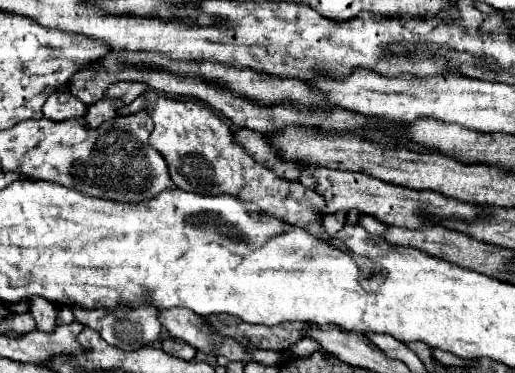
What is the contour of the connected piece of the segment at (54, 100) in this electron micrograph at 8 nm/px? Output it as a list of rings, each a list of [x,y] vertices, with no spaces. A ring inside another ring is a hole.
[[[56,91],[46,99],[42,113],[44,113],[46,119],[64,121],[64,119],[70,119],[70,117],[84,117],[86,109],[88,107],[80,99],[70,95],[68,91],[62,91],[62,93]]]

